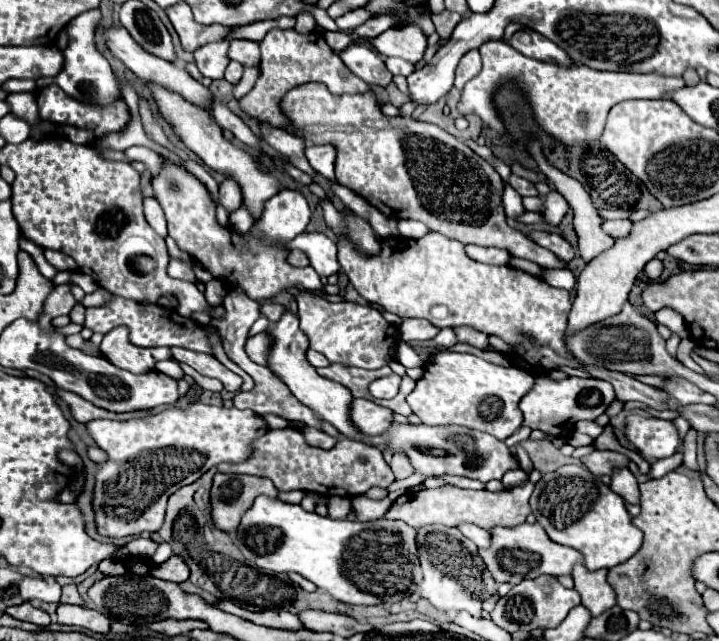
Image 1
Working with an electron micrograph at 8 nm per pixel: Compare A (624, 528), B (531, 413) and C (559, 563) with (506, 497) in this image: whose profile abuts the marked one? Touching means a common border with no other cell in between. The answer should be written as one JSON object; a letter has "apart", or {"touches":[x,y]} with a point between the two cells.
{"A":{"touches":[530,498]},"B":"apart","C":{"touches":[506,526]}}

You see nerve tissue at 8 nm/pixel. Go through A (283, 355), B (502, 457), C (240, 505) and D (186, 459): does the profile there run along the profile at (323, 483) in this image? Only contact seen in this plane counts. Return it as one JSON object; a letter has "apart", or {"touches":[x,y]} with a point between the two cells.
{"A":{"touches":[351,439]},"B":{"touches":[370,445]},"C":{"touches":[254,475]},"D":{"touches":[250,456]}}

